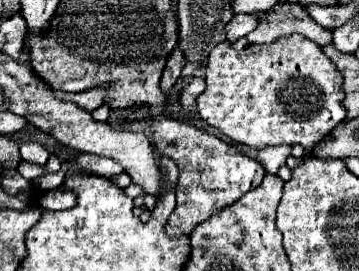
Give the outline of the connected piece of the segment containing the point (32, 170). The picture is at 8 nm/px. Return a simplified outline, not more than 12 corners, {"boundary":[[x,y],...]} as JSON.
{"boundary":[[19,162],[17,172],[27,180],[45,174],[45,166]]}

